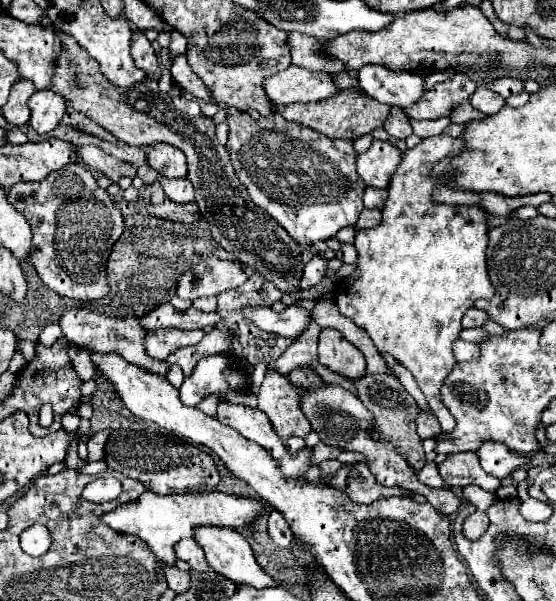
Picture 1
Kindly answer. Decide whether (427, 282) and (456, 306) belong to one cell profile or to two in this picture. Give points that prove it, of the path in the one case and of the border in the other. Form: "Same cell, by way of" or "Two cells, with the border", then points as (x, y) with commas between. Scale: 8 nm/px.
Same cell, by way of (440, 299)

